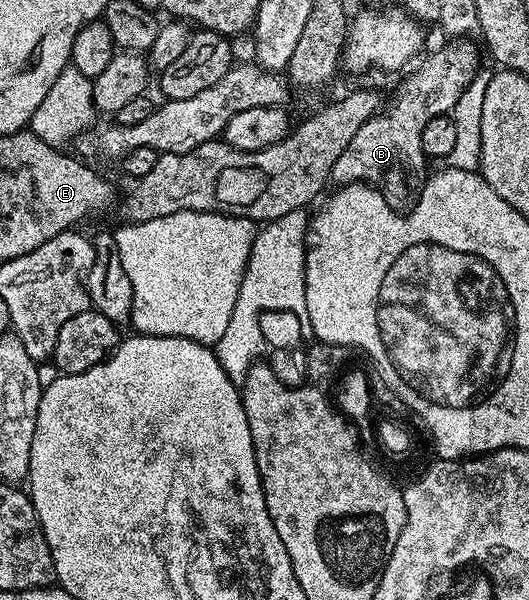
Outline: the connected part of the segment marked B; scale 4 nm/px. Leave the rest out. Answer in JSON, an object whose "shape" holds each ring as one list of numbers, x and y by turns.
{"shape":[[451,40,448,46,440,48,436,54,431,54,427,59,424,57,418,63,419,67,404,80,395,94,391,103,384,105,380,113,373,115,361,128,357,128,357,136,349,140,349,148,337,156,337,164,333,164,330,181,335,184,349,182,361,182,381,191,385,200,400,212,411,210,419,199,419,193,423,191,423,184,429,177,429,159,421,148,421,132,429,120,441,118,452,113,451,109,463,98,463,93,471,86,475,73,479,70,480,47,471,40]]}

